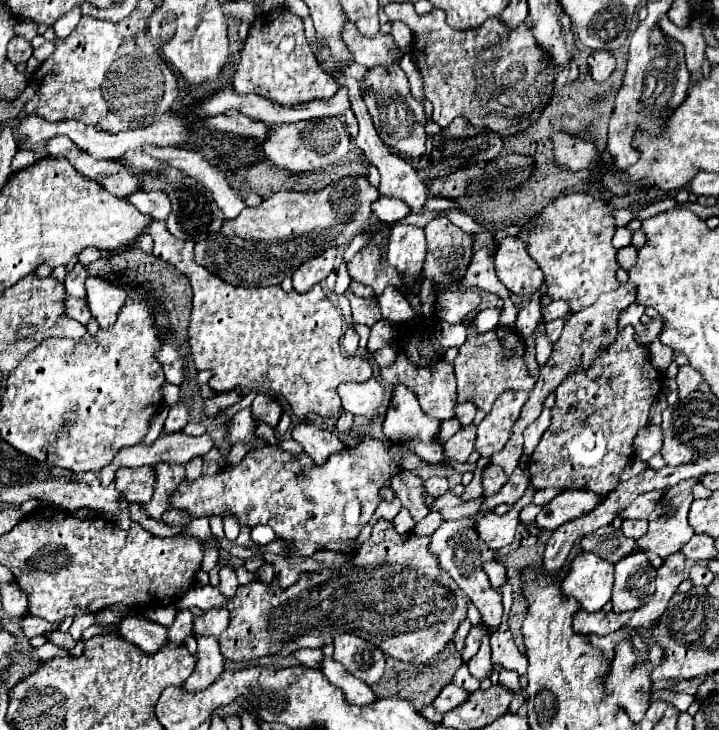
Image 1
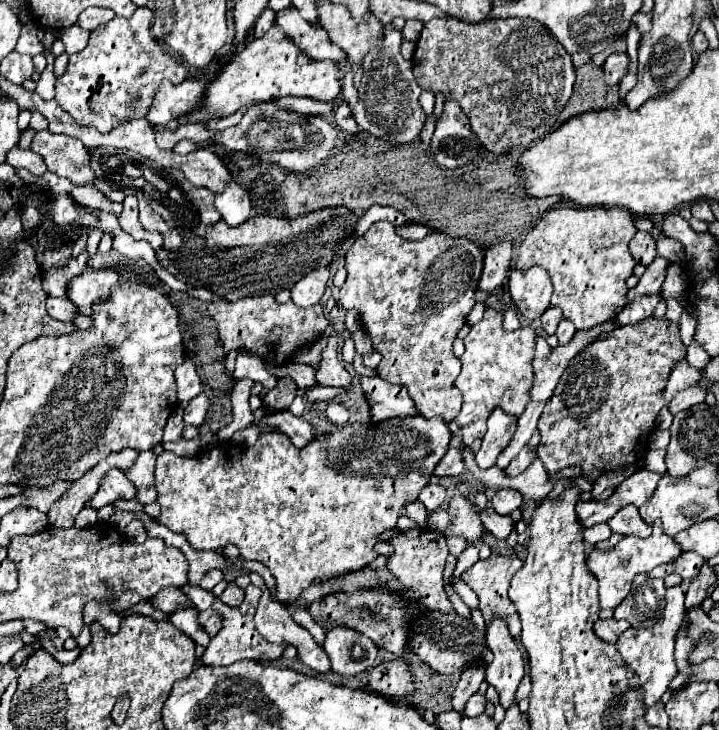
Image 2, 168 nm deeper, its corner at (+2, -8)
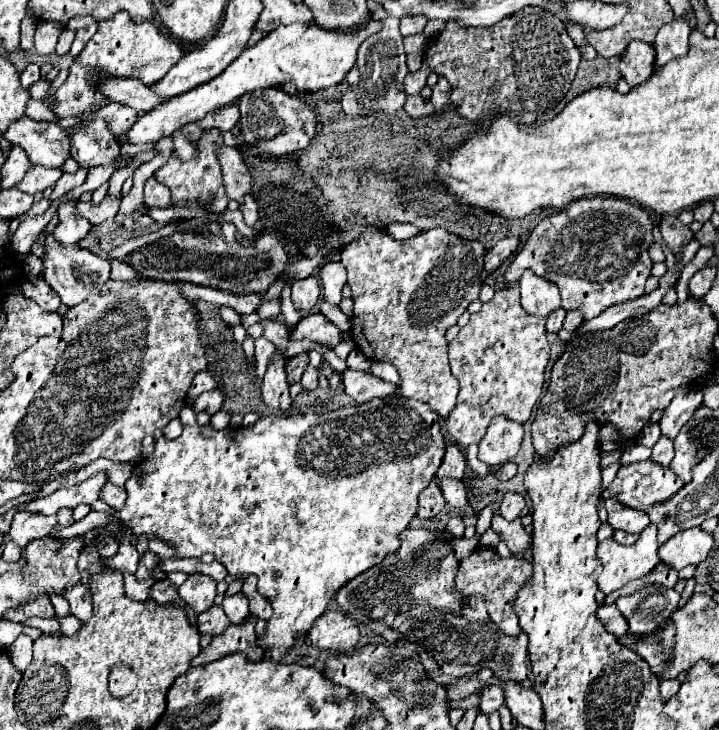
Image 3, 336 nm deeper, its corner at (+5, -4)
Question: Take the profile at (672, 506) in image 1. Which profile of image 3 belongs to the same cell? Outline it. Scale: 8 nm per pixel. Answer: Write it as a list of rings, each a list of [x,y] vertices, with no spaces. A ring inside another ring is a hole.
[[[648,525],[636,545],[628,547],[614,539],[604,539],[598,543],[596,553],[604,563],[604,571],[598,577],[598,589],[608,595],[628,581],[648,575],[660,563],[656,525]]]

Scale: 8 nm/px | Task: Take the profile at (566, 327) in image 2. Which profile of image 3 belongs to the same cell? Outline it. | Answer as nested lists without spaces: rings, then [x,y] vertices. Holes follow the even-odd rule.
[[[568,311],[566,313],[566,321],[564,321],[564,329],[568,331],[574,331],[580,327],[580,323],[584,321],[584,315],[580,311]]]

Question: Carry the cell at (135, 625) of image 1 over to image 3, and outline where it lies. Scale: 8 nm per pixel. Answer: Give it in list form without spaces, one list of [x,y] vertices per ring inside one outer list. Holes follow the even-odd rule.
[[[82,583],[70,585],[64,591],[64,597],[70,603],[70,613],[74,617],[78,617],[80,621],[90,619],[90,591]]]

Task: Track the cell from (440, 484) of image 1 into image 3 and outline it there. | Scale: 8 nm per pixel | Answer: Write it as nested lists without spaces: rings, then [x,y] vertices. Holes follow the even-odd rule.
[[[434,479],[426,489],[420,491],[418,495],[418,517],[420,519],[430,519],[438,515],[444,509],[446,501],[442,497],[442,491],[438,487],[438,481]]]

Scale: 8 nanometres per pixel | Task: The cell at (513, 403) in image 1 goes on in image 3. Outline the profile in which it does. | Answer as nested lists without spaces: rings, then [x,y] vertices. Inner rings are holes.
[[[504,417],[492,419],[486,435],[478,445],[480,447],[478,459],[488,467],[508,463],[512,457],[516,457],[522,443],[522,435],[524,435],[522,423],[514,423]]]

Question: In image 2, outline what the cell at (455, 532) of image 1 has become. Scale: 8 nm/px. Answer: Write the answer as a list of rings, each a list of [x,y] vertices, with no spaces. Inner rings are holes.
[[[491,617],[487,623],[487,645],[495,659],[487,667],[487,683],[491,683],[499,697],[503,709],[515,703],[515,691],[525,675],[525,665],[521,651],[517,649],[507,623],[499,617]]]

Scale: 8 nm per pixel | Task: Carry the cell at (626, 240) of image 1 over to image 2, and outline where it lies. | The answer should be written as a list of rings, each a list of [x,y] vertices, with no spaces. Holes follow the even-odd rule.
[[[637,231],[629,243],[629,251],[637,263],[649,265],[655,259],[655,241],[647,231]]]

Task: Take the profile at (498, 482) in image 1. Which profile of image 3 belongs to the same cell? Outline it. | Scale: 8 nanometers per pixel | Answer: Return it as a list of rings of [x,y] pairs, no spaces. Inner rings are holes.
[[[506,493],[504,499],[502,499],[502,503],[500,503],[500,515],[502,515],[504,519],[512,521],[512,519],[520,517],[520,513],[522,513],[524,507],[526,507],[526,501],[524,501],[522,495]]]

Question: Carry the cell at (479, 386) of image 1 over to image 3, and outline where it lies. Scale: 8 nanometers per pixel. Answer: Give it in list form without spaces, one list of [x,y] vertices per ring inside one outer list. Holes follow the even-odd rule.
[[[518,287],[500,289],[470,317],[470,323],[460,329],[456,339],[448,343],[448,359],[452,375],[460,383],[460,393],[456,407],[446,419],[446,429],[458,447],[468,447],[480,443],[496,415],[518,423],[530,419],[550,361],[546,317],[534,317],[522,309]]]

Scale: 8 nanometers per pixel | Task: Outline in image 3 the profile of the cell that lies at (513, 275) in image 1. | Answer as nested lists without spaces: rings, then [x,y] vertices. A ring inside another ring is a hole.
[[[526,271],[518,283],[522,293],[522,307],[528,315],[540,315],[546,317],[554,309],[560,307],[560,291],[552,281],[542,279],[534,275],[532,271]]]

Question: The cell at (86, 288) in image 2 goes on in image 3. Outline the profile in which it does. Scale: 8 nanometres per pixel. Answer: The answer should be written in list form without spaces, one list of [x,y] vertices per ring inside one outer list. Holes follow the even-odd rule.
[[[52,235],[44,237],[44,277],[46,281],[52,285],[52,289],[60,295],[62,303],[68,307],[74,307],[78,303],[82,303],[90,293],[102,289],[102,285],[108,281],[110,275],[110,263],[106,259],[100,259],[98,255],[80,249],[78,245],[72,247],[64,247],[60,245]]]

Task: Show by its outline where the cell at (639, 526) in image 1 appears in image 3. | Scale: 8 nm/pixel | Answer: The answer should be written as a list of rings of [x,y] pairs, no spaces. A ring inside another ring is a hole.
[[[606,499],[604,507],[608,511],[608,523],[614,529],[622,529],[626,533],[642,533],[646,529],[646,525],[650,523],[650,519],[644,511],[628,509],[626,505],[622,505],[616,499]]]

